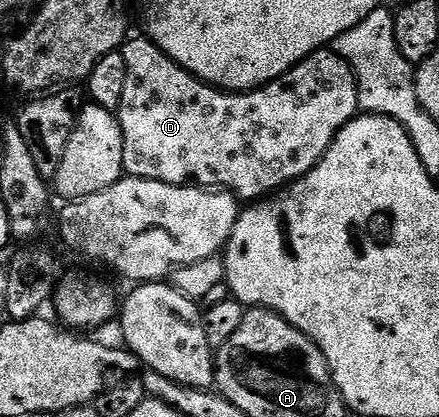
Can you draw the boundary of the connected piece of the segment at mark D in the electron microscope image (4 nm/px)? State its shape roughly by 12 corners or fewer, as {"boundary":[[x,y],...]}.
{"boundary":[[123,42],[123,171],[255,203],[360,112],[330,48],[261,89]]}

